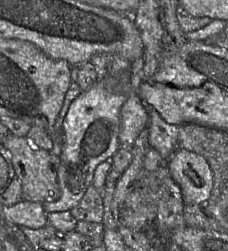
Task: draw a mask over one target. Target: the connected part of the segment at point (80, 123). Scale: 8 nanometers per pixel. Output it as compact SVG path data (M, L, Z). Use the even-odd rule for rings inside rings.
M98 80L70 104L63 121L63 144L57 170L61 194L57 200L43 203L46 213L68 211L79 204L87 188L92 185L96 167L111 160L120 148L121 108L126 97L123 92L111 90L111 81Z

